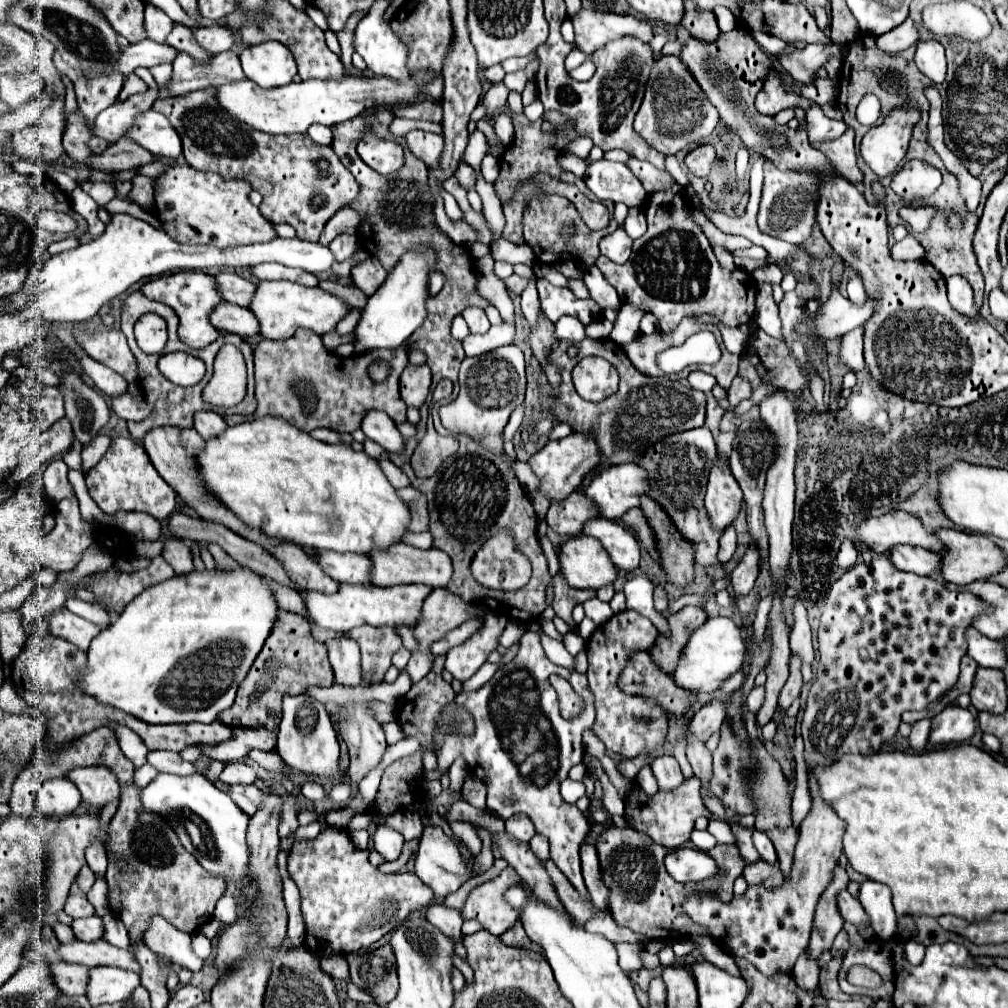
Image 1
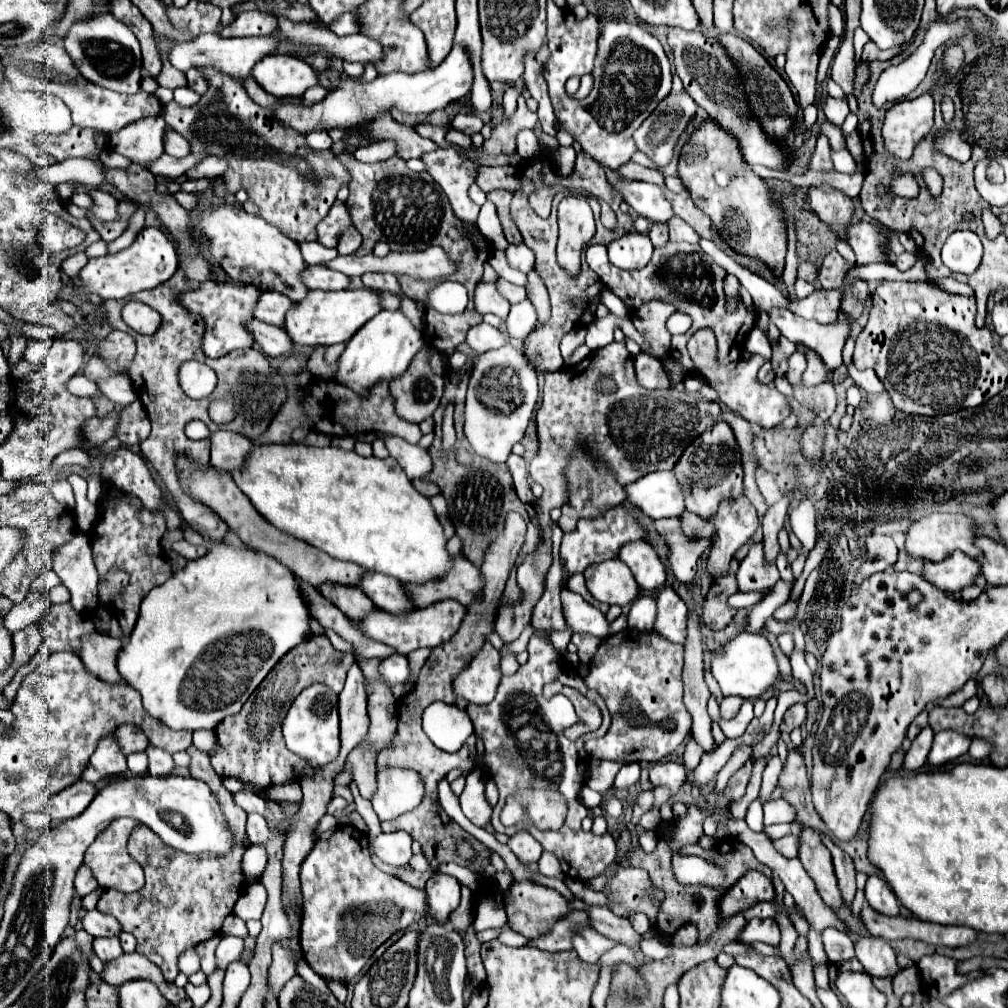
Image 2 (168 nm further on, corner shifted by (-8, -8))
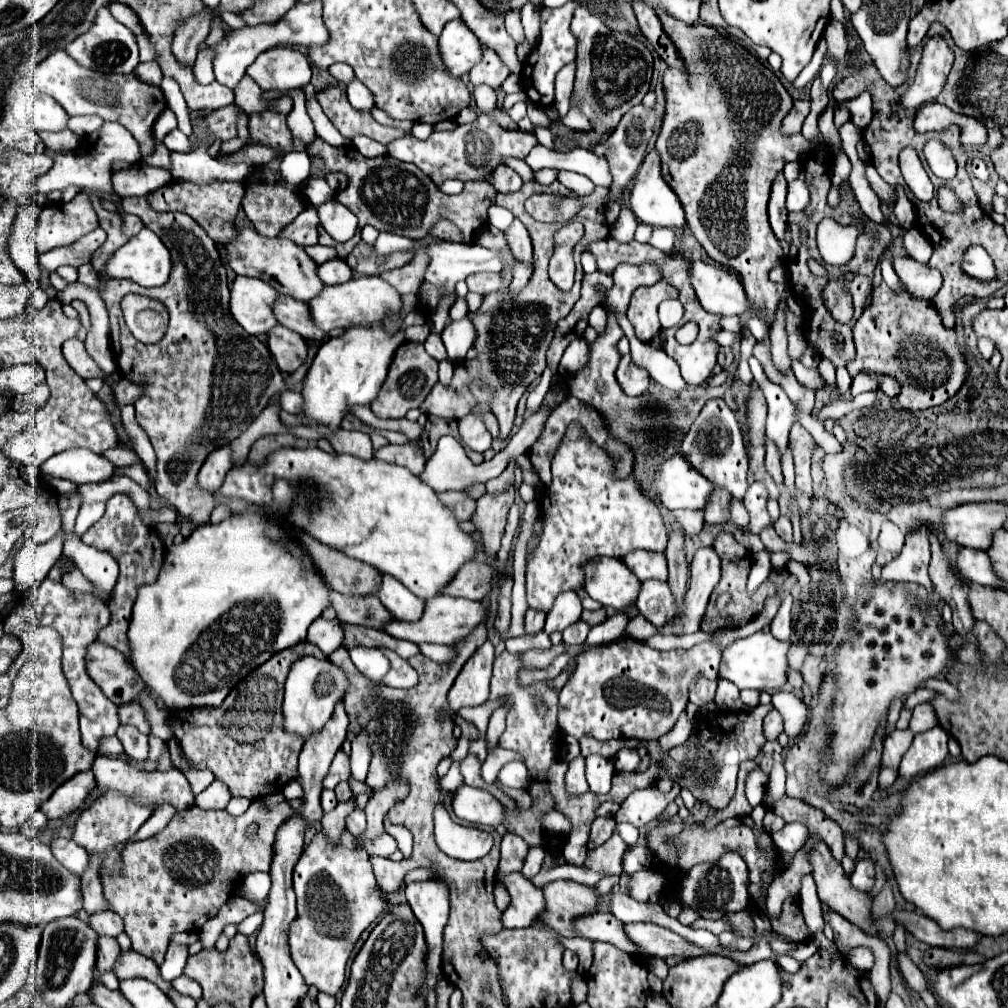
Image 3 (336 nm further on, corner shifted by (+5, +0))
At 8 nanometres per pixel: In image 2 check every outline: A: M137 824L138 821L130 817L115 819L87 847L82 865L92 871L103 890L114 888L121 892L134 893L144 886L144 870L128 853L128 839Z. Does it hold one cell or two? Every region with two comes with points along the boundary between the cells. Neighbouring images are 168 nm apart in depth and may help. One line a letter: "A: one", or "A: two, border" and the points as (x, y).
A: one

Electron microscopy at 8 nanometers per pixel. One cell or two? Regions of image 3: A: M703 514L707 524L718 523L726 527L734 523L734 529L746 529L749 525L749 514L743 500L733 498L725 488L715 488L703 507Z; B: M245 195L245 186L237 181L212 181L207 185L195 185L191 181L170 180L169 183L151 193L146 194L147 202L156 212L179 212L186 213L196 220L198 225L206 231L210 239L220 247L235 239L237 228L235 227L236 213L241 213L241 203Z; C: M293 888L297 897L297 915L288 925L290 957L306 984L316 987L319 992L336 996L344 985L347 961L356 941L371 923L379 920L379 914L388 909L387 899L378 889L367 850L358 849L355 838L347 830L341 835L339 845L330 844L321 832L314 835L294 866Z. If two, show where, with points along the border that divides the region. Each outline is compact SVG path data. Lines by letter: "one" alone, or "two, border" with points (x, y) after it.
A: two, border (733, 498), (727, 508), (728, 524)
B: one
C: one

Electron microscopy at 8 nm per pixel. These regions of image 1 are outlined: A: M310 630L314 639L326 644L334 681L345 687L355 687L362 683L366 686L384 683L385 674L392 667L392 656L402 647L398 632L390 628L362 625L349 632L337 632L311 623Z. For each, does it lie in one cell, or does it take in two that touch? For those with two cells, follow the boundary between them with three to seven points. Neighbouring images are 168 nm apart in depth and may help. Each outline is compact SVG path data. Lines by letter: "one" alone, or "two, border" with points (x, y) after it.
A: two, border (326, 643), (331, 638), (340, 637), (350, 637), (356, 642), (363, 682)

